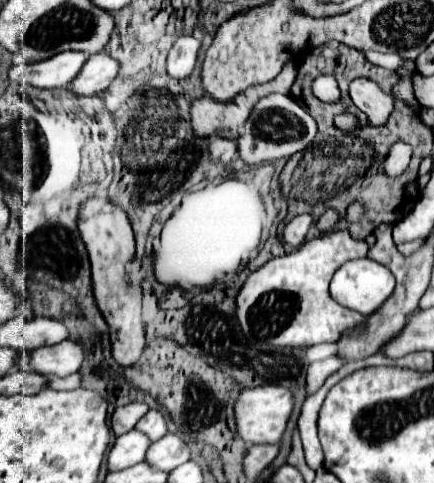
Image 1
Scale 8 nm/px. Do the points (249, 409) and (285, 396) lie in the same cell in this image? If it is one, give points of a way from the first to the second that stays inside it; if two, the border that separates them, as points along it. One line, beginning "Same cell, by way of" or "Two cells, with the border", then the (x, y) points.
Same cell, by way of (279, 402)

